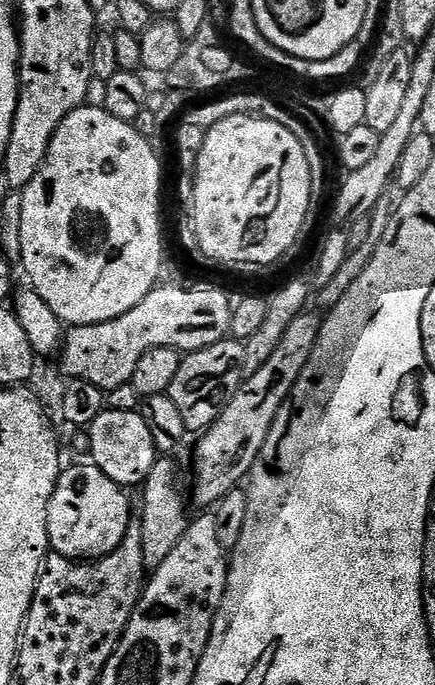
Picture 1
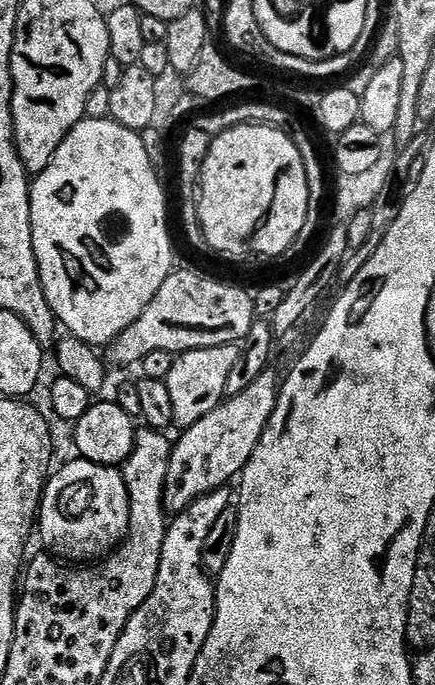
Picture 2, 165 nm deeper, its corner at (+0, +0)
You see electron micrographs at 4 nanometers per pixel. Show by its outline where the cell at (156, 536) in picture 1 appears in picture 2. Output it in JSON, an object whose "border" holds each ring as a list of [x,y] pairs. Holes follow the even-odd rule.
{"border":[[[269,370],[258,374],[254,378],[254,383],[247,390],[242,390],[242,394],[225,398],[223,402],[206,418],[194,422],[194,426],[183,429],[179,433],[180,437],[175,437],[170,454],[170,467],[166,473],[166,486],[164,487],[164,510],[169,514],[175,514],[186,510],[198,498],[210,494],[219,488],[228,488],[243,473],[244,467],[250,462],[258,442],[262,438],[265,428],[268,426],[268,419],[274,414],[274,406],[280,397],[281,377]]]}

